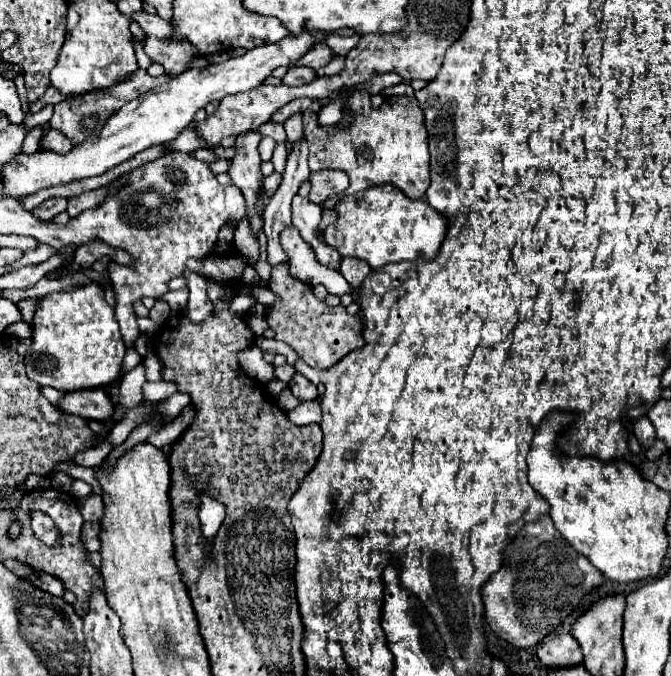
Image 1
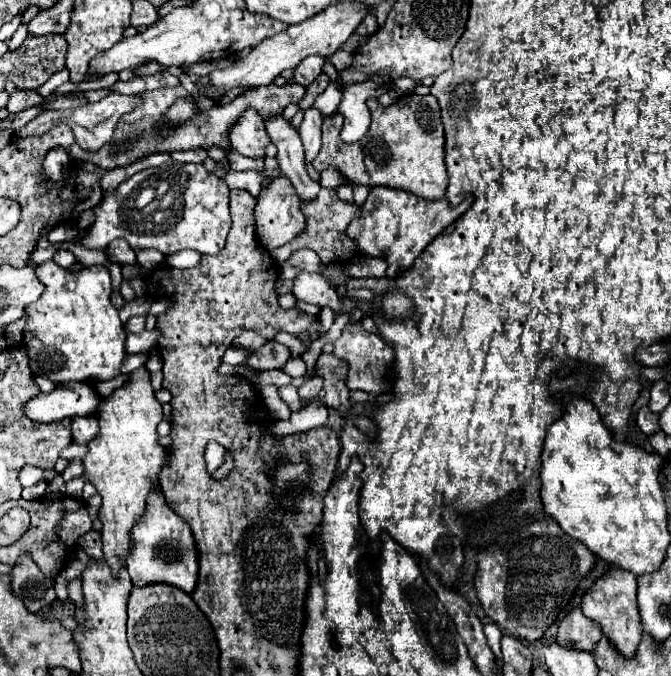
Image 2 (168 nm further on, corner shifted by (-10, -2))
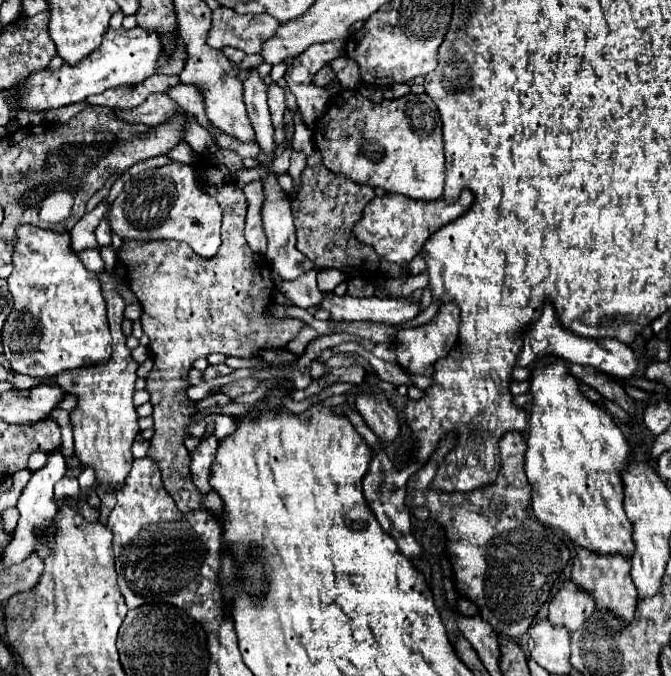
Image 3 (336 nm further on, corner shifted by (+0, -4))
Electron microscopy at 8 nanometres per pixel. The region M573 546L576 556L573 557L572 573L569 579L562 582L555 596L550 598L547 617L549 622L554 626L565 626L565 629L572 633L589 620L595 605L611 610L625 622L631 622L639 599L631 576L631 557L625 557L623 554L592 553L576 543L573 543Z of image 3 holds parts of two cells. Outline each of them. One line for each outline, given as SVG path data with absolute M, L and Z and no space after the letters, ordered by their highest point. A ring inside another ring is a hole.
M573 543L573 546L576 556L573 557L570 579L586 590L586 593L592 594L595 605L611 610L625 622L631 622L639 599L631 576L631 557L625 557L623 554L592 553L591 550L582 548L576 543Z
M569 578L562 582L555 596L550 598L549 606L549 622L554 626L565 626L572 633L589 620L595 601L592 594L586 593Z

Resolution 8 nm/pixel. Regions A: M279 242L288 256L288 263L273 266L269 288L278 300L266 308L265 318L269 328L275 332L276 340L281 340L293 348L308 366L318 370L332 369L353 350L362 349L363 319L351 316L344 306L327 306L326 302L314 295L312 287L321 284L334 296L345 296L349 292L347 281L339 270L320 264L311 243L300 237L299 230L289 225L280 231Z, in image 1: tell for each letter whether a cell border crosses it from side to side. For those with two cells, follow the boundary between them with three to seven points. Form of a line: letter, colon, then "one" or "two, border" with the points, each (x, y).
A: two, border (288, 263), (288, 272), (311, 287)

